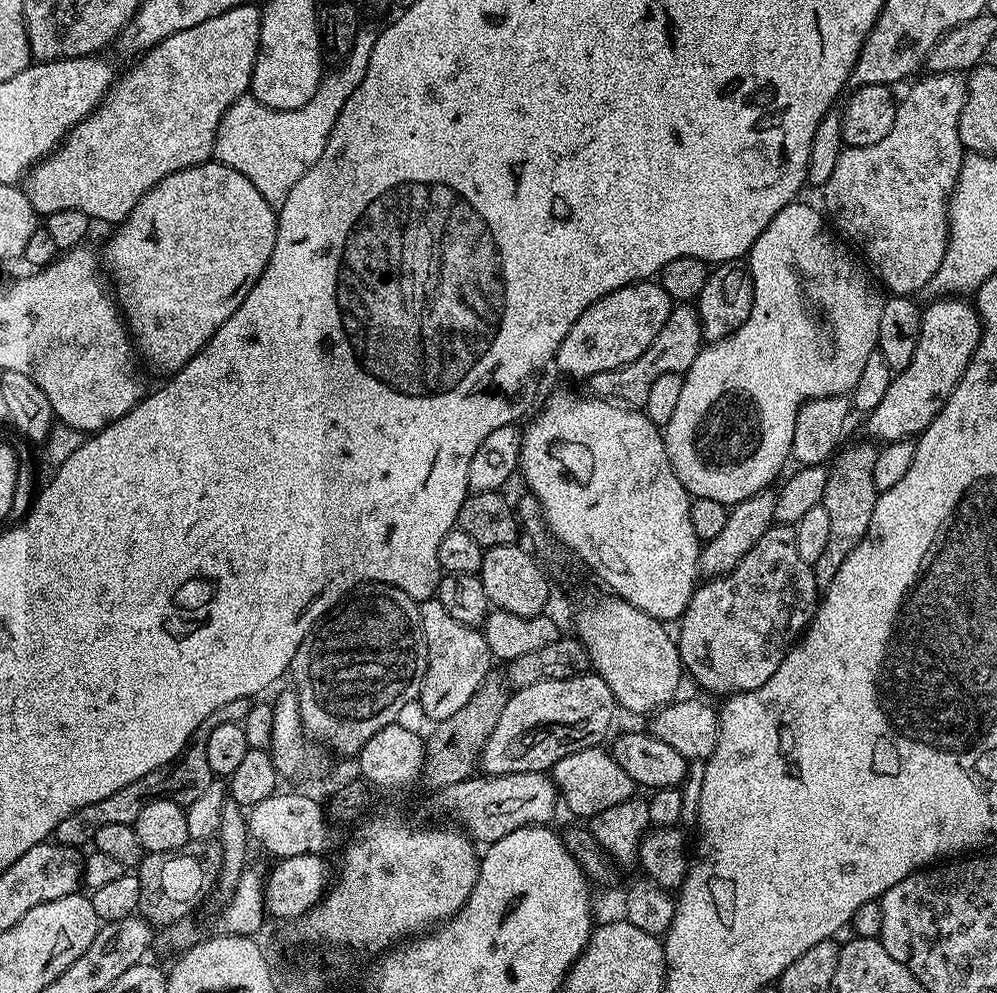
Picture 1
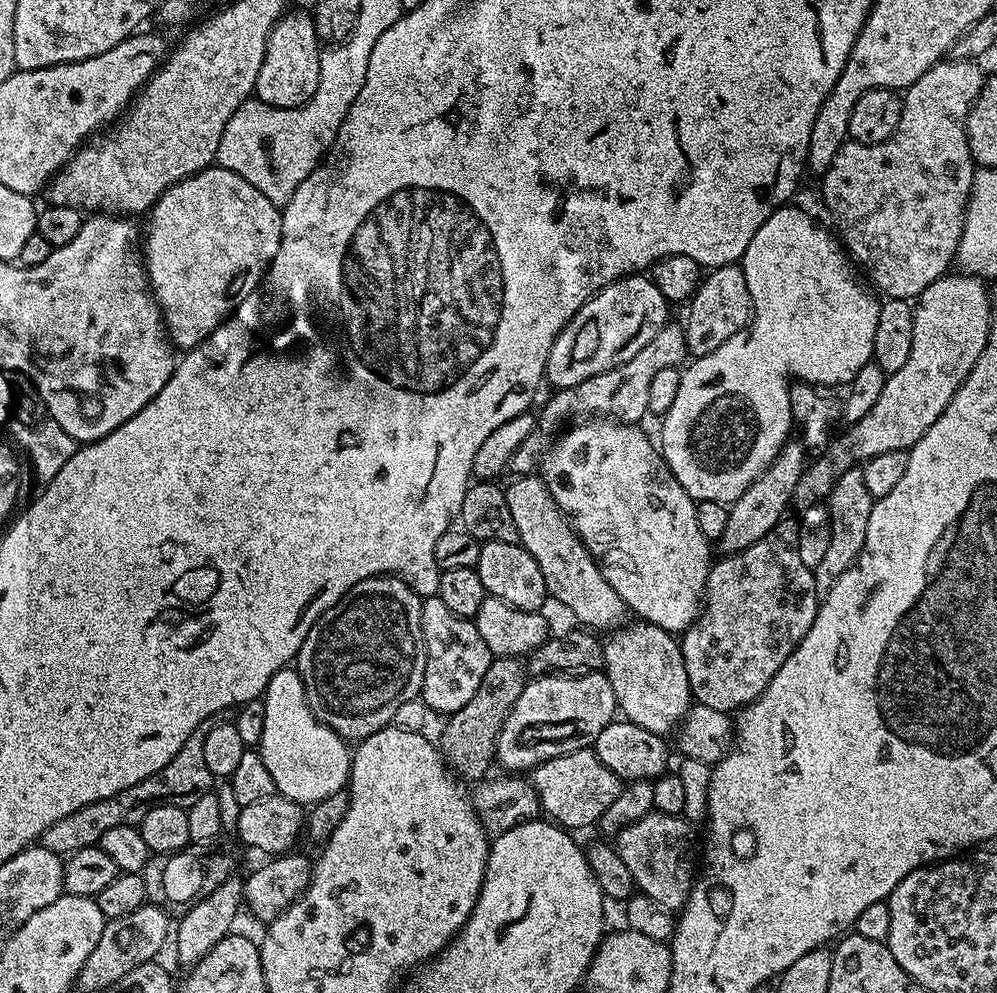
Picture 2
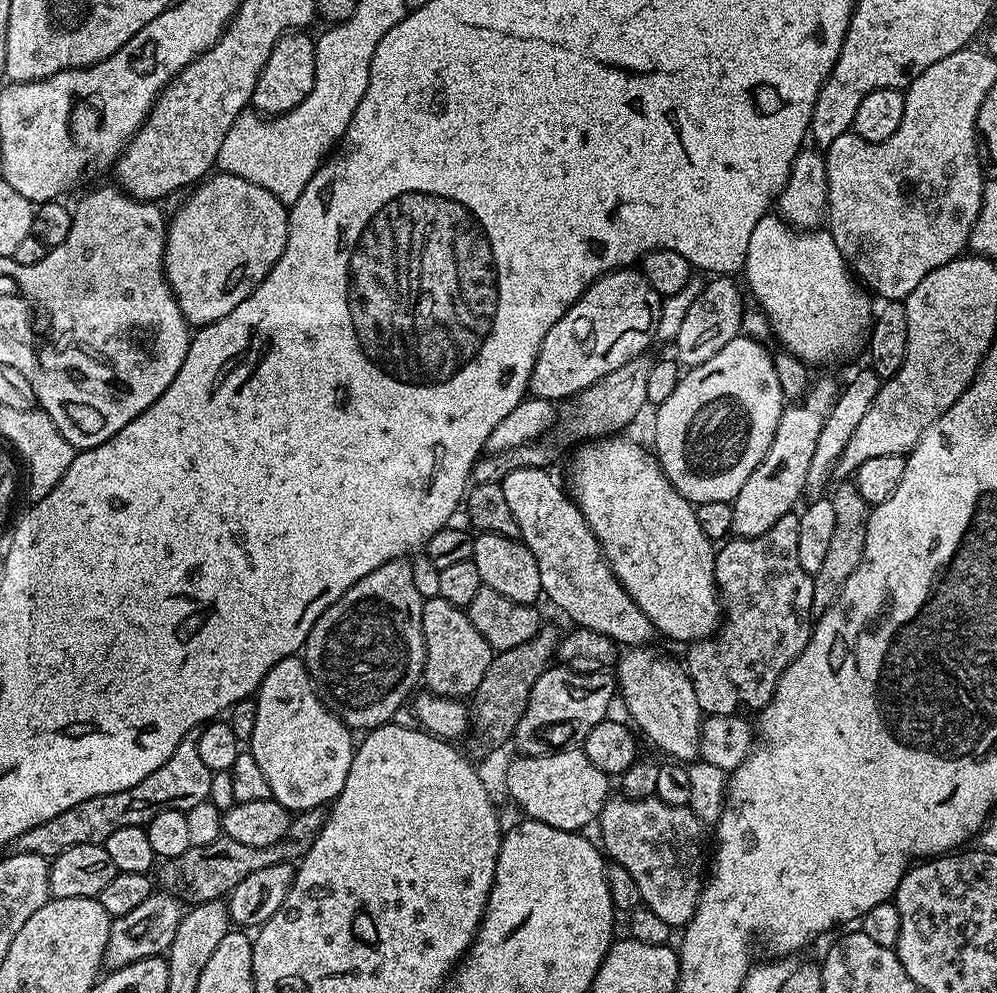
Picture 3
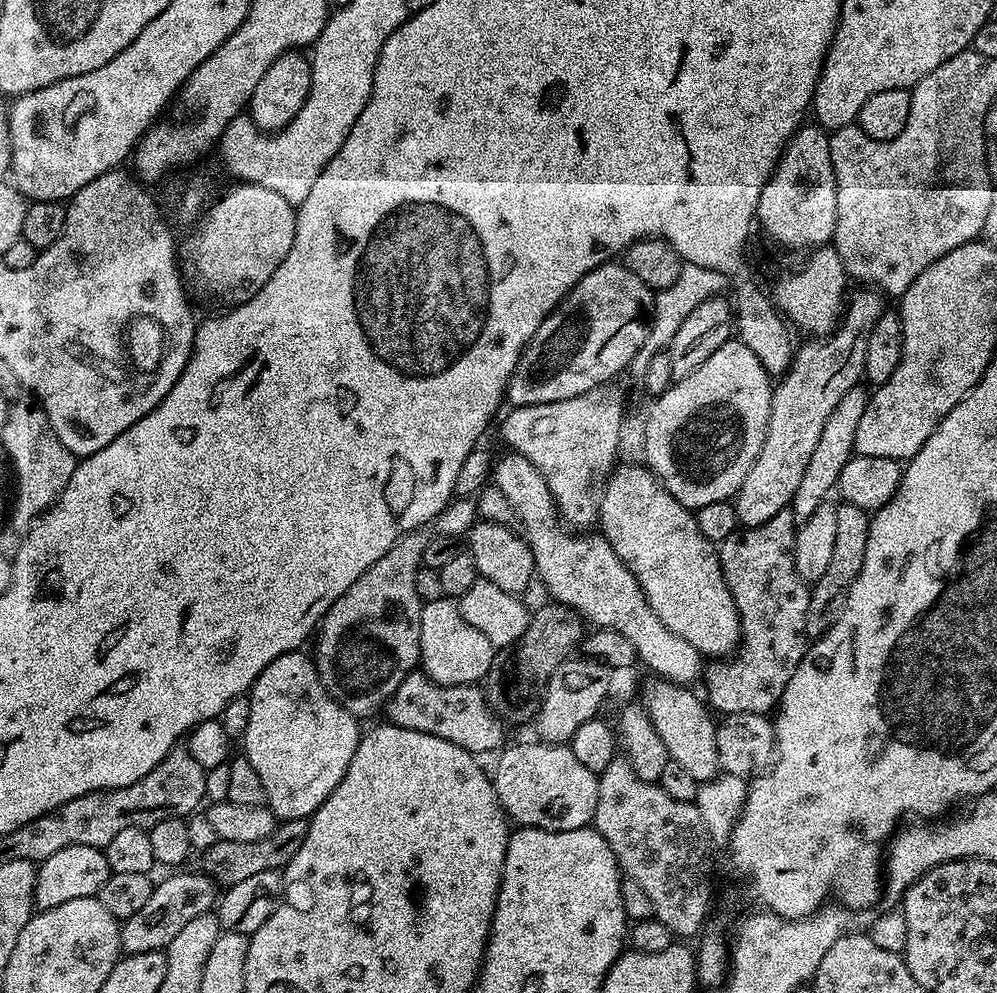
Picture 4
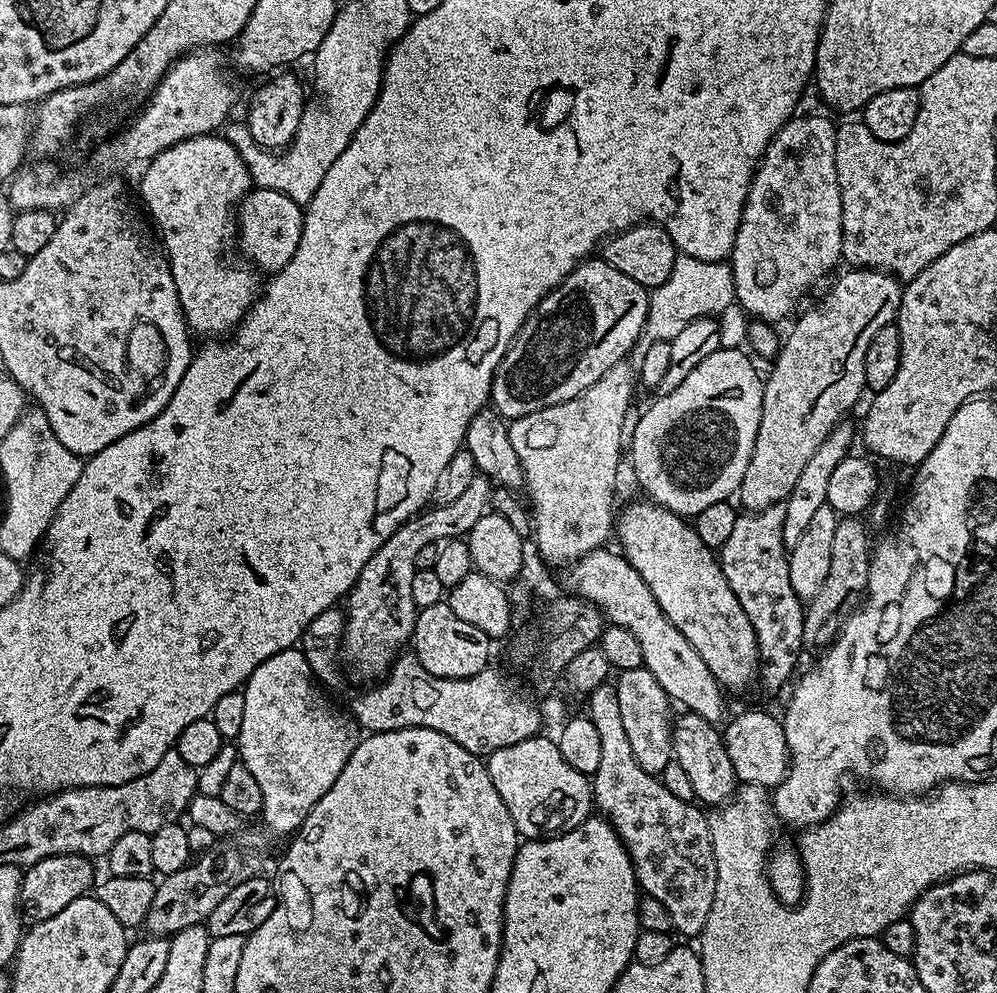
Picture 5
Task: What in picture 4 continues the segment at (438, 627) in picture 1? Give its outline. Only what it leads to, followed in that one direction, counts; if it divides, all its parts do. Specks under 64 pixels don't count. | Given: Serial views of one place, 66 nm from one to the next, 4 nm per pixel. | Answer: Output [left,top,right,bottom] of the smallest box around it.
[420,598,497,686]

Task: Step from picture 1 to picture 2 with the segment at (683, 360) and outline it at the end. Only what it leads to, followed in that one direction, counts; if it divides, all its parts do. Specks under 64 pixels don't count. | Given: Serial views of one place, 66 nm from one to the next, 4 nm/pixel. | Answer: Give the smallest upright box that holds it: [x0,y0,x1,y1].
[507,322,689,476]

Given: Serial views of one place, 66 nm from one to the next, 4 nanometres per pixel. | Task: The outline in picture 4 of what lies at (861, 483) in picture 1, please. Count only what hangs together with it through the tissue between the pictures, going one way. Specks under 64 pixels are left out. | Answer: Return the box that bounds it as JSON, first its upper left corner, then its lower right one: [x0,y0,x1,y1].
[804,502,869,638]

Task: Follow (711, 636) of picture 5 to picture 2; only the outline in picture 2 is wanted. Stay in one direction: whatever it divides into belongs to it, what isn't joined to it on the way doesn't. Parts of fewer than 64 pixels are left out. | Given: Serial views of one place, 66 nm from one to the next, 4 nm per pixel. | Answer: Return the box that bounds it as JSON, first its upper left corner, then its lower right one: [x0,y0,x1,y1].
[538,418,714,634]

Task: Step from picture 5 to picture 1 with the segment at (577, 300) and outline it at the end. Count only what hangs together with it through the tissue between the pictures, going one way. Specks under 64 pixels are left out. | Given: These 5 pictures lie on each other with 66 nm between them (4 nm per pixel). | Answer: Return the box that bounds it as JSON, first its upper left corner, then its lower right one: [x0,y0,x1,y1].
[555,282,674,378]

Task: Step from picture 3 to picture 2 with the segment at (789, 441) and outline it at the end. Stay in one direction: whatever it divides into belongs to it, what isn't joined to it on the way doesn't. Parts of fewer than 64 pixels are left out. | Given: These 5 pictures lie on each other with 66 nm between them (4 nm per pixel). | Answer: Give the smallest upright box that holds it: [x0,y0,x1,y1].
[718,442,806,554]

